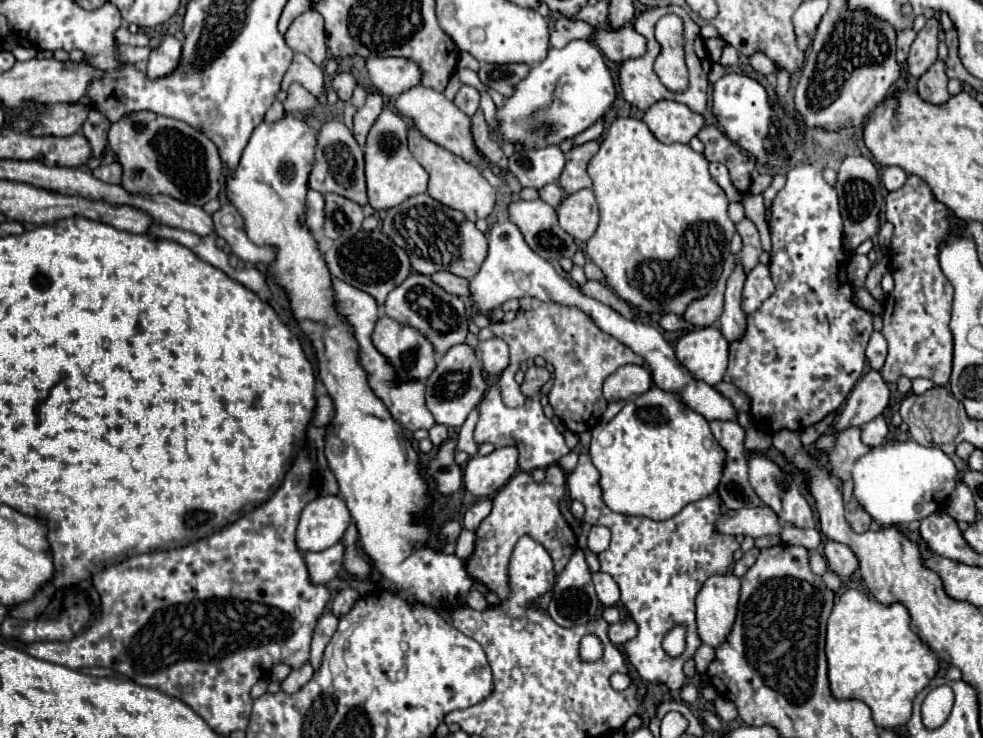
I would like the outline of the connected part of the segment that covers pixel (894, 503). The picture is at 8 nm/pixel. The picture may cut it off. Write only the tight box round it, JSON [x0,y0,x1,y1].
[852,439,958,527]

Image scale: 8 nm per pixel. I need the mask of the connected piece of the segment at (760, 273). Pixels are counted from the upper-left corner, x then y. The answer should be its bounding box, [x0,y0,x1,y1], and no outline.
[742,265,774,313]

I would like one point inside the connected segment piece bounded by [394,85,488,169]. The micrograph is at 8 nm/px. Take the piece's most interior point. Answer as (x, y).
(438, 119)

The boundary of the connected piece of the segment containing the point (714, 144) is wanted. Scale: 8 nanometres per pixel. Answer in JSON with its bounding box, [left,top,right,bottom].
[696,125,756,193]

